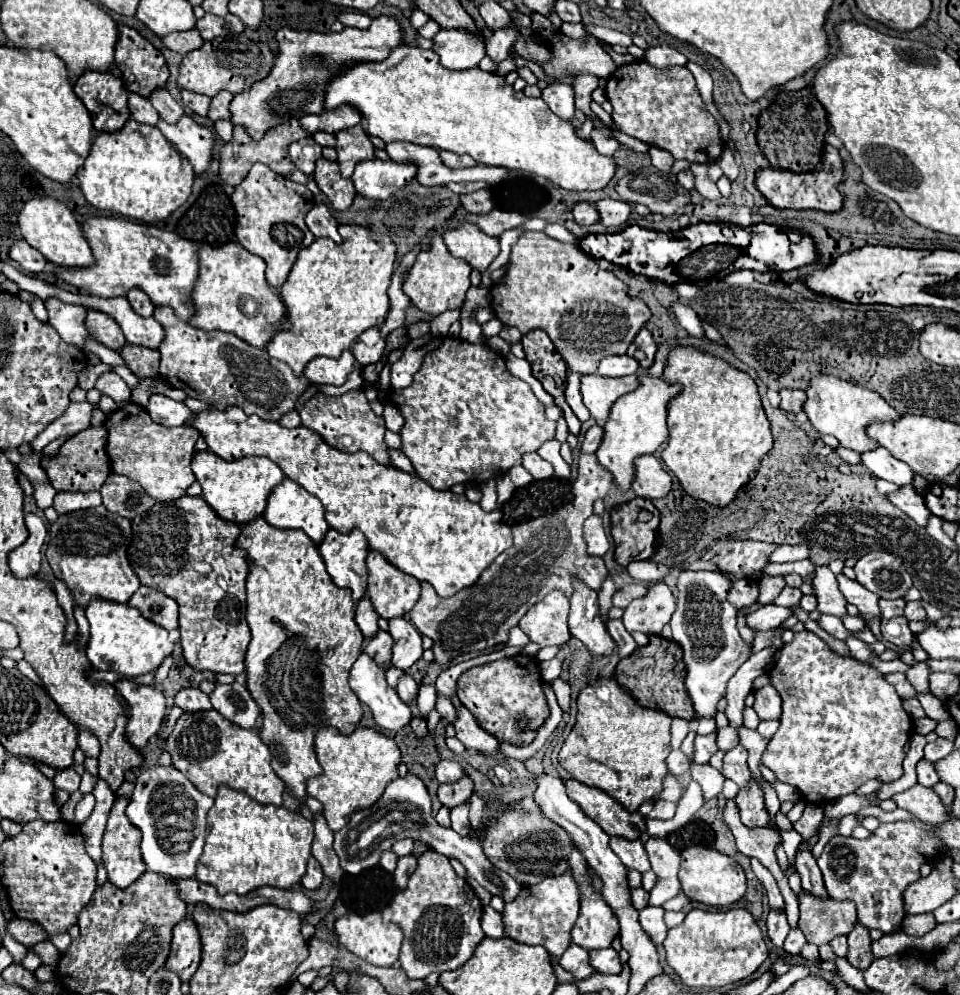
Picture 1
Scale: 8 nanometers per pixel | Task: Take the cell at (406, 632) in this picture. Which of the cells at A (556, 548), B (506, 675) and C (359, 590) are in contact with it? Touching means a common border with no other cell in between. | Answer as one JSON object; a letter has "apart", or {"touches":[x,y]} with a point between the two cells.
{"A":{"touches":[415,626]},"B":"apart","C":"apart"}

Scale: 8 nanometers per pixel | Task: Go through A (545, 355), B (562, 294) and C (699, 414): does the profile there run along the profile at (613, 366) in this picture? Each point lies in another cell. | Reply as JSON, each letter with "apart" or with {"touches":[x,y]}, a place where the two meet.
{"A":"apart","B":{"touches":[609,356]},"C":"apart"}

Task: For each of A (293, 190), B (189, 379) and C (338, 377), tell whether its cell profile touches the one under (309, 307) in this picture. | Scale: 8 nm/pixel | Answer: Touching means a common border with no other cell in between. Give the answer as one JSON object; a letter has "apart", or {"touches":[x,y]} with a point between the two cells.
{"A":{"touches":[294,262]},"B":{"touches":[283,361]},"C":{"touches":[324,356]}}

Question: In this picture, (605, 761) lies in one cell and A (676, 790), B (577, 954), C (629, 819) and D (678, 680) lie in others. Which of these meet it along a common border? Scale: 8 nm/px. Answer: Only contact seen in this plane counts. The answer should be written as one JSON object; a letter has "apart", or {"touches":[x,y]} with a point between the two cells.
{"A":{"touches":[661,787]},"B":"apart","C":{"touches":[605,793]},"D":{"touches":[637,702]}}

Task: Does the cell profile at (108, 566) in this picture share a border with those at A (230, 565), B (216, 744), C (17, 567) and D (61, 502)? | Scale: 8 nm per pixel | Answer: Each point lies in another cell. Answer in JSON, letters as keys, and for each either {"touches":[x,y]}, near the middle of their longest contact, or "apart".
{"A":{"touches":[127,556]},"B":"apart","C":{"touches":[46,543]},"D":{"touches":[79,510]}}

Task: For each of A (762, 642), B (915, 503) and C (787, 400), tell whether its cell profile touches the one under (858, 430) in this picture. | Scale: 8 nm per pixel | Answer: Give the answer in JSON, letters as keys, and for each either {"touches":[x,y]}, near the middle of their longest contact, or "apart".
{"A":"apart","B":"apart","C":{"touches":[805,400]}}

